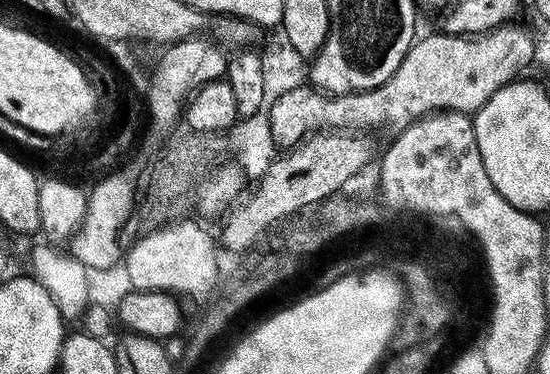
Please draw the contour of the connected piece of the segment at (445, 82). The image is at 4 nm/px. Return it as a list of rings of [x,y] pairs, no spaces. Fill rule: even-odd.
[[[502,24],[489,30],[486,34],[478,34],[476,36],[458,36],[456,34],[447,34],[444,32],[436,32],[437,34],[429,34],[426,38],[418,37],[413,43],[413,47],[407,52],[407,56],[403,56],[403,60],[399,64],[399,68],[390,76],[386,82],[379,84],[379,88],[371,88],[364,90],[358,94],[326,94],[312,85],[304,84],[299,87],[292,88],[289,92],[284,92],[283,96],[276,100],[275,104],[267,109],[270,118],[270,130],[274,143],[281,148],[292,148],[298,142],[304,141],[310,134],[316,134],[317,131],[354,131],[369,132],[367,130],[393,130],[392,132],[400,132],[410,126],[412,122],[418,122],[420,118],[424,118],[427,114],[434,112],[444,112],[454,110],[460,114],[476,115],[478,110],[483,108],[483,104],[487,104],[487,100],[491,100],[491,96],[495,96],[495,92],[499,92],[499,88],[508,86],[514,81],[527,66],[533,62],[533,38],[529,35],[529,30],[525,26],[513,26],[517,24]]]

